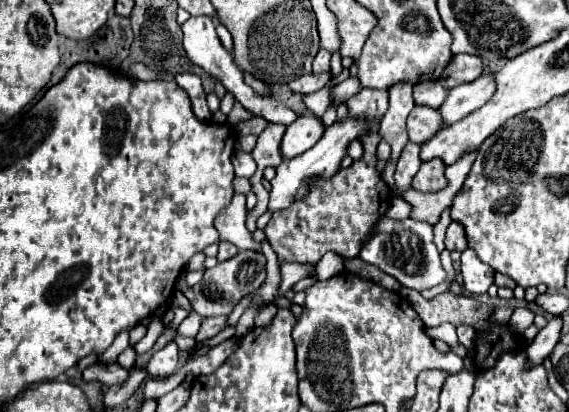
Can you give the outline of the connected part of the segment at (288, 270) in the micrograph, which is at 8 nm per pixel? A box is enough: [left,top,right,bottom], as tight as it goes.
[279,262,315,296]

